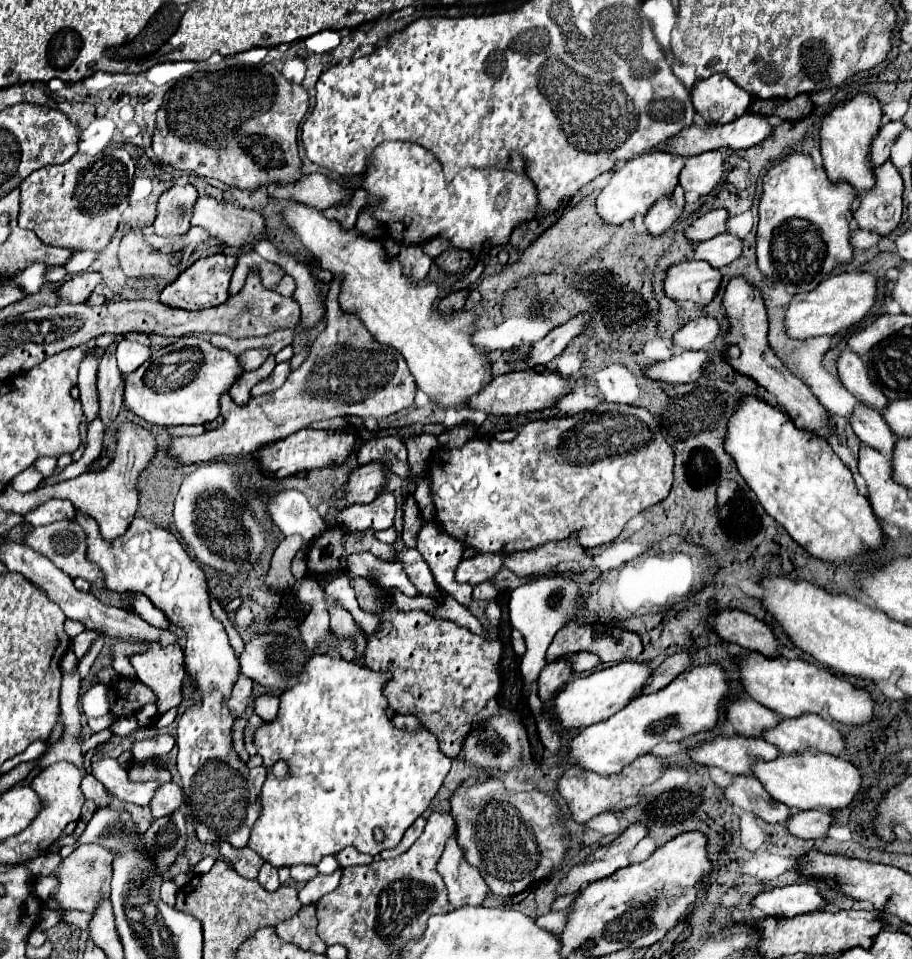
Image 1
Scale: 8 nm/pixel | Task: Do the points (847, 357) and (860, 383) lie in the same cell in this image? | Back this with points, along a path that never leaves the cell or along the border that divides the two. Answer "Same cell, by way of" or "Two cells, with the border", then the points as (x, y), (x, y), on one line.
Same cell, by way of (845, 370)

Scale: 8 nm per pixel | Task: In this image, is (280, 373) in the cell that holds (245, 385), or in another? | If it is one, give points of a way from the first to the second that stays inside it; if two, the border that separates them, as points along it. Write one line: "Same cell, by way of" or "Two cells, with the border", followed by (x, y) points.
Two cells, with the border (253, 397), (251, 395), (252, 388), (256, 384), (258, 384), (258, 382), (265, 380), (272, 373), (272, 370), (274, 370), (277, 363)

